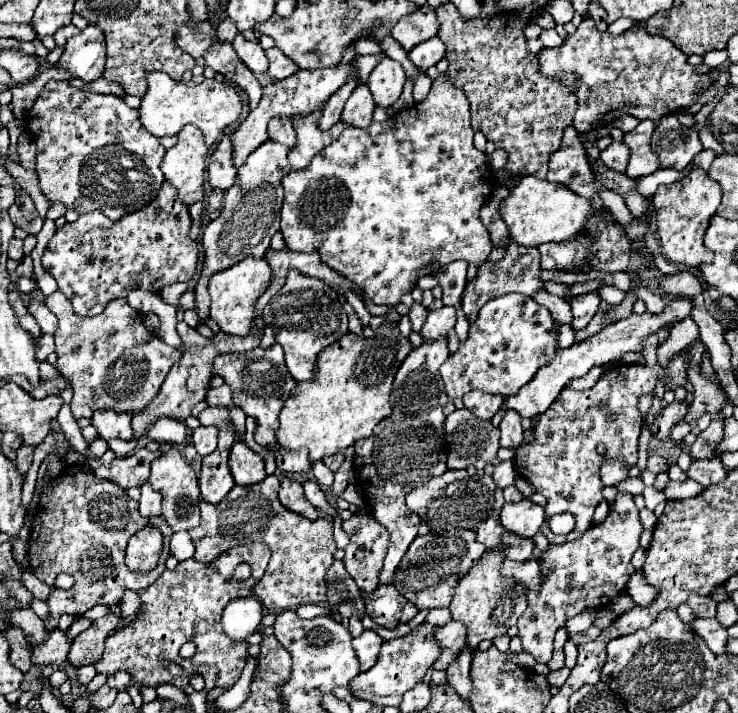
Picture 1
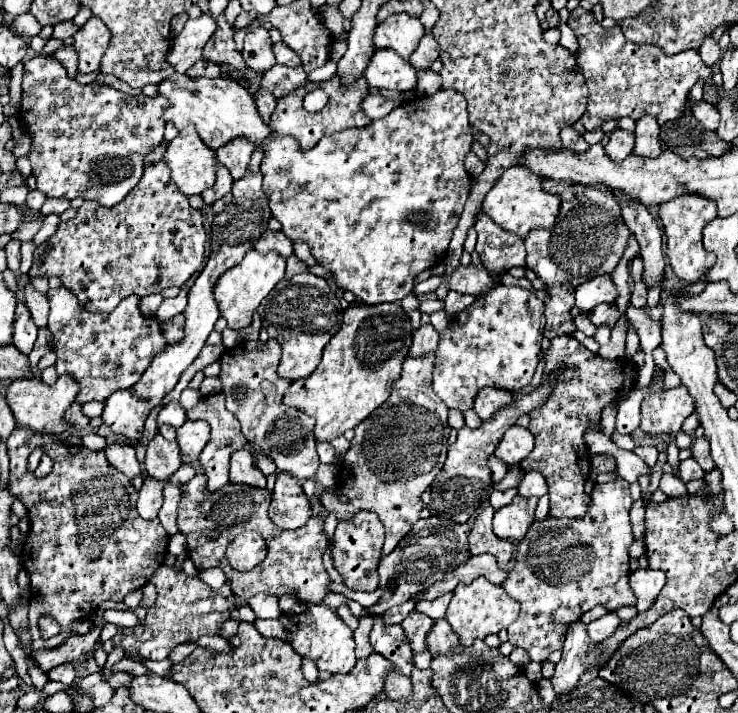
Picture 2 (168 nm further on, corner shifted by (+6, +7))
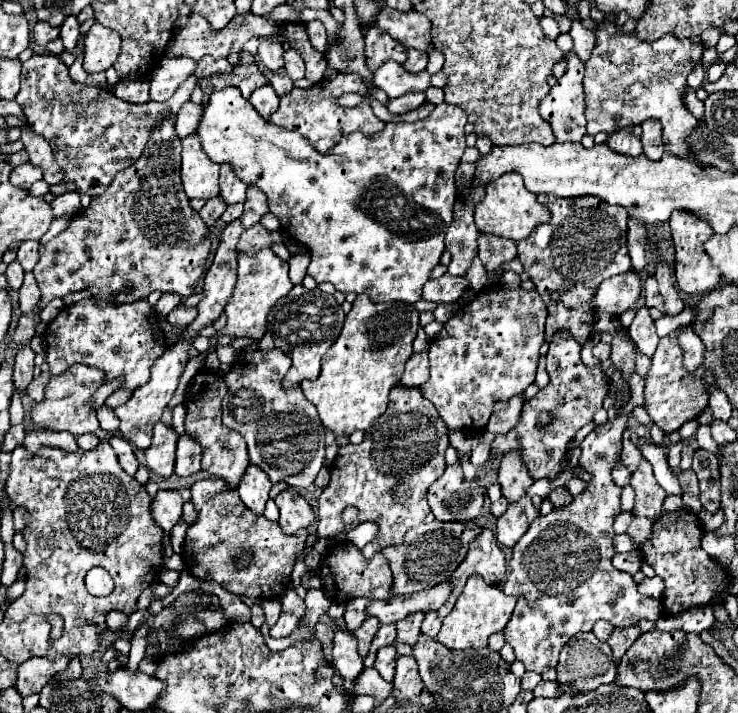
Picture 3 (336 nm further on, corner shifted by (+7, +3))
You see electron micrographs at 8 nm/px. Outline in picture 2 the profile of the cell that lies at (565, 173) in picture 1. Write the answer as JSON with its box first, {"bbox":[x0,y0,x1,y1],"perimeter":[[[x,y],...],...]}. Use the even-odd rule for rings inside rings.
{"bbox":[525,180,631,338],"perimeter":[[[543,180],[543,188],[561,198],[561,210],[557,222],[549,230],[531,230],[525,238],[527,246],[527,268],[531,268],[549,288],[549,300],[545,302],[545,338],[555,338],[563,334],[571,334],[575,324],[571,320],[569,310],[575,304],[573,288],[591,280],[595,276],[603,276],[613,272],[617,262],[623,256],[627,240],[631,232],[627,230],[619,204],[617,206],[593,206],[593,198],[583,194],[583,184],[565,184],[561,180]]]}

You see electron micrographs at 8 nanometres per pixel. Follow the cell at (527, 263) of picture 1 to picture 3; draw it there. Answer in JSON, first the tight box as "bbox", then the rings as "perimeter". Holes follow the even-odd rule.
{"bbox":[422,274,468,304],"perimeter":[[[444,274],[440,278],[428,280],[424,284],[424,294],[422,298],[426,302],[436,302],[436,304],[450,304],[456,302],[466,290],[468,290],[468,280],[462,276],[452,276]]]}

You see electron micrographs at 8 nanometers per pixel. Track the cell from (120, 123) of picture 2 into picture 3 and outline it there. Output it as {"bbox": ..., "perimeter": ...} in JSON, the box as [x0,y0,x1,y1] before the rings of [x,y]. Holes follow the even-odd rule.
{"bbox":[16,54,198,196],"perimeter":[[[34,54],[22,64],[22,86],[16,102],[22,106],[30,128],[50,142],[54,160],[62,166],[64,176],[78,184],[80,194],[98,196],[118,172],[136,162],[136,158],[144,152],[146,140],[156,122],[166,112],[176,114],[180,106],[190,100],[196,84],[198,78],[190,74],[180,84],[176,94],[164,104],[128,104],[118,100],[106,88],[74,82],[60,58],[50,54]]]}

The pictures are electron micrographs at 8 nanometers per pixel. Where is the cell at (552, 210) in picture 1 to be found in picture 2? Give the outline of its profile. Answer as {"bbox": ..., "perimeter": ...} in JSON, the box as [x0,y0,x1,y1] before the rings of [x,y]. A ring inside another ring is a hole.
{"bbox":[481,166,559,238],"perimeter":[[[513,166],[505,170],[497,184],[489,190],[481,210],[501,228],[517,234],[519,238],[525,238],[531,230],[537,228],[549,230],[555,224],[555,218],[559,214],[559,196],[543,190],[541,176],[535,176],[529,168]]]}

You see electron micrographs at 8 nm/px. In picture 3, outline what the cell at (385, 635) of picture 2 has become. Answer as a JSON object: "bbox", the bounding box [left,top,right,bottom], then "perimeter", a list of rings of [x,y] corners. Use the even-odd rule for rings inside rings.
{"bbox":[374,646,398,682],"perimeter":[[[386,646],[386,648],[380,648],[380,650],[378,650],[374,668],[380,672],[380,676],[382,676],[386,682],[392,682],[392,678],[394,678],[396,656],[398,656],[398,654],[396,654],[396,648],[394,648],[394,646]]]}

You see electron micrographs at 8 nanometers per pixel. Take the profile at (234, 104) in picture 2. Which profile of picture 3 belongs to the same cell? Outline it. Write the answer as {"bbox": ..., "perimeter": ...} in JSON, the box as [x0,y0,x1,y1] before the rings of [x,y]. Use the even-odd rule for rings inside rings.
{"bbox":[198,88,466,304],"perimeter":[[[224,88],[224,90],[218,90],[210,96],[210,104],[204,108],[204,118],[202,118],[202,124],[198,126],[198,136],[200,136],[200,142],[202,142],[202,148],[206,150],[208,158],[216,164],[230,164],[234,174],[238,176],[238,180],[242,180],[244,184],[248,186],[258,186],[266,198],[268,198],[268,208],[270,212],[280,220],[282,228],[286,228],[288,234],[292,234],[298,242],[302,242],[308,250],[310,250],[310,266],[308,266],[308,276],[312,276],[318,284],[322,282],[330,282],[336,290],[344,292],[344,294],[350,294],[350,292],[356,292],[356,294],[368,294],[372,302],[406,302],[406,304],[414,304],[420,300],[422,296],[422,286],[424,282],[430,278],[434,266],[440,262],[440,256],[444,252],[444,236],[446,236],[446,228],[450,228],[450,220],[452,220],[452,206],[458,198],[458,192],[456,192],[456,184],[454,184],[454,172],[456,172],[456,166],[460,164],[460,158],[462,158],[462,152],[466,148],[466,142],[464,142],[464,126],[466,126],[466,112],[462,112],[460,106],[454,106],[454,104],[438,104],[436,110],[424,118],[424,120],[418,120],[414,124],[406,124],[406,122],[398,122],[398,124],[386,124],[386,128],[382,132],[376,132],[372,136],[364,136],[362,132],[354,132],[350,136],[344,136],[328,154],[318,154],[310,142],[306,138],[302,138],[298,132],[290,132],[286,128],[280,128],[276,124],[270,124],[268,120],[264,120],[256,110],[254,106],[242,98],[240,90],[238,88]]]}

